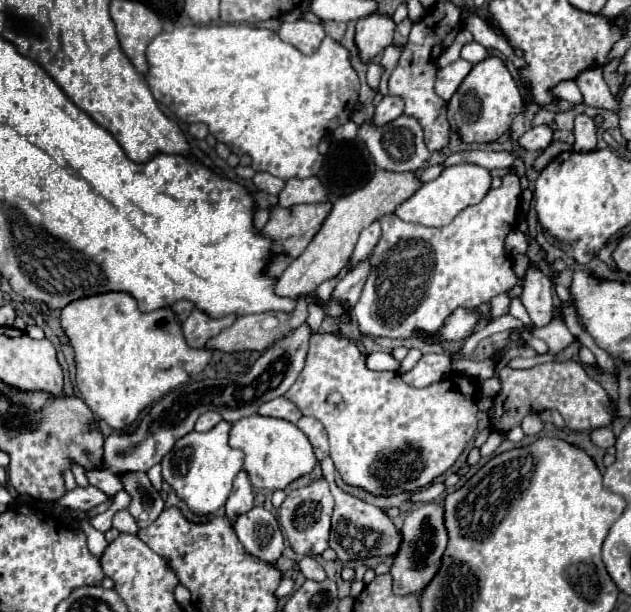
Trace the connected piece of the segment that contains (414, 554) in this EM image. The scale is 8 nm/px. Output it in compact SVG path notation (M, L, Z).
M430 502L414 512L410 512L402 526L402 546L398 554L394 556L390 574L394 578L394 592L396 594L410 594L410 592L422 592L424 586L434 578L434 574L440 568L440 558L446 550L448 534L444 528L444 508Z

